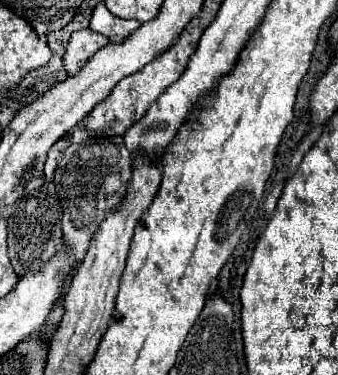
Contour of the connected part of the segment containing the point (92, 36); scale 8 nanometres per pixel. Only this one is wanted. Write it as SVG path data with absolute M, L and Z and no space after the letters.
M90 29L74 31L70 35L66 53L62 57L66 73L74 75L76 71L80 71L80 67L88 61L88 57L92 57L100 47L104 47L104 43L108 43L108 39L104 39L104 35L96 31L90 31Z

